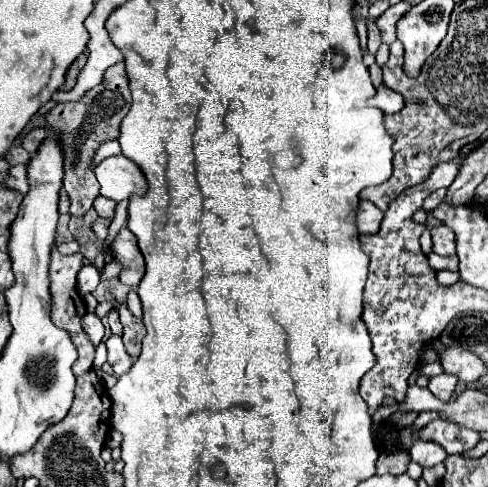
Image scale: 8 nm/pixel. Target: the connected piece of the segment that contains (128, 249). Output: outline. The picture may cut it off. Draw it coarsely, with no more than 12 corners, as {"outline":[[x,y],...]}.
{"outline":[[121,228],[111,244],[123,264],[119,280],[137,288],[145,260],[135,236]]}

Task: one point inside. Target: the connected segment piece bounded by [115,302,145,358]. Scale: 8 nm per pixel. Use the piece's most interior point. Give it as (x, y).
(133, 330)

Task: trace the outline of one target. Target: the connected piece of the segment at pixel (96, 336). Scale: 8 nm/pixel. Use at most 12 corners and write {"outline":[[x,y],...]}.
{"outline":[[85,314],[83,326],[97,346],[105,332],[97,314]]}

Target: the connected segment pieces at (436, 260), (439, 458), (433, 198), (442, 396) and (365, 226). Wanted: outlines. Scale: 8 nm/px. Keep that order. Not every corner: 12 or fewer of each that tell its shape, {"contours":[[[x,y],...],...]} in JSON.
{"contours":[[[429,254],[429,264],[435,270],[457,270],[457,256],[441,258]],[[415,442],[411,462],[423,468],[443,462],[447,452],[435,442]],[[445,188],[431,192],[423,210],[429,212],[443,202]],[[451,374],[431,378],[427,388],[447,402],[453,396],[457,378]],[[359,202],[359,234],[375,234],[383,212],[371,202]]]}

